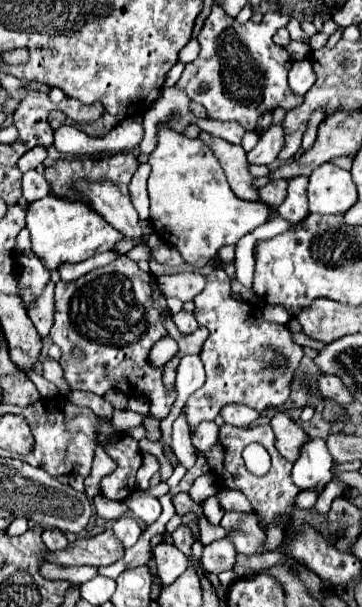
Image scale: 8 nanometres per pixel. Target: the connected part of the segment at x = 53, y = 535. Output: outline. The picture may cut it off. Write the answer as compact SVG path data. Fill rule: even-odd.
M46 529L46 531L42 533L42 541L44 541L44 545L46 545L50 551L60 551L60 549L64 549L64 547L68 545L64 533L58 531L58 529Z

